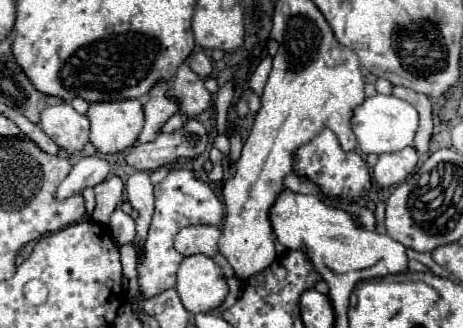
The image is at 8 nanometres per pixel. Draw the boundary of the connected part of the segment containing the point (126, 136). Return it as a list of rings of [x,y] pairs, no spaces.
[[[142,100],[92,102],[88,108],[90,142],[102,154],[116,154],[134,146],[142,132]]]

